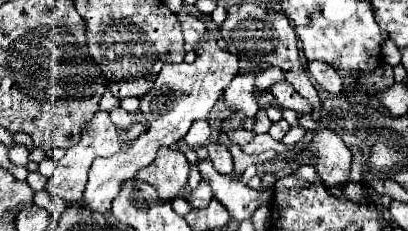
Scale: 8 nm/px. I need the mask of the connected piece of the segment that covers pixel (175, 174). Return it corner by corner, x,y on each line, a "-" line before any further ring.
163,146
159,148
157,158
137,172
137,178
155,186
159,200
171,202
175,198
181,198
181,192
187,186
189,162
183,152

